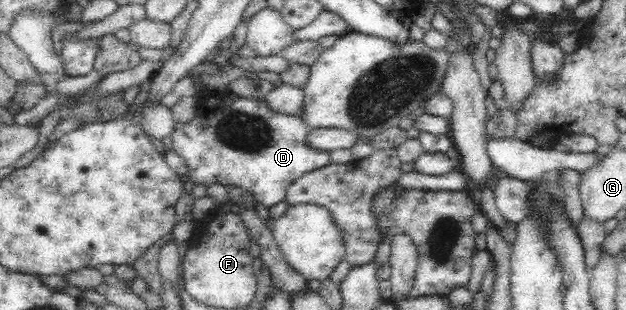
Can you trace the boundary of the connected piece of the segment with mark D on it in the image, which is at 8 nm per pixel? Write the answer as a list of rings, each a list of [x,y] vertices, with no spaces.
[[[228,90],[223,93],[210,93],[210,97],[207,98],[207,112],[203,112],[203,116],[195,116],[187,122],[176,121],[170,134],[172,149],[183,158],[188,167],[185,180],[206,187],[217,183],[224,187],[237,186],[251,192],[256,202],[269,208],[285,200],[287,188],[303,174],[331,164],[330,152],[315,150],[307,144],[309,128],[300,116],[274,112],[264,100],[241,98]]]

